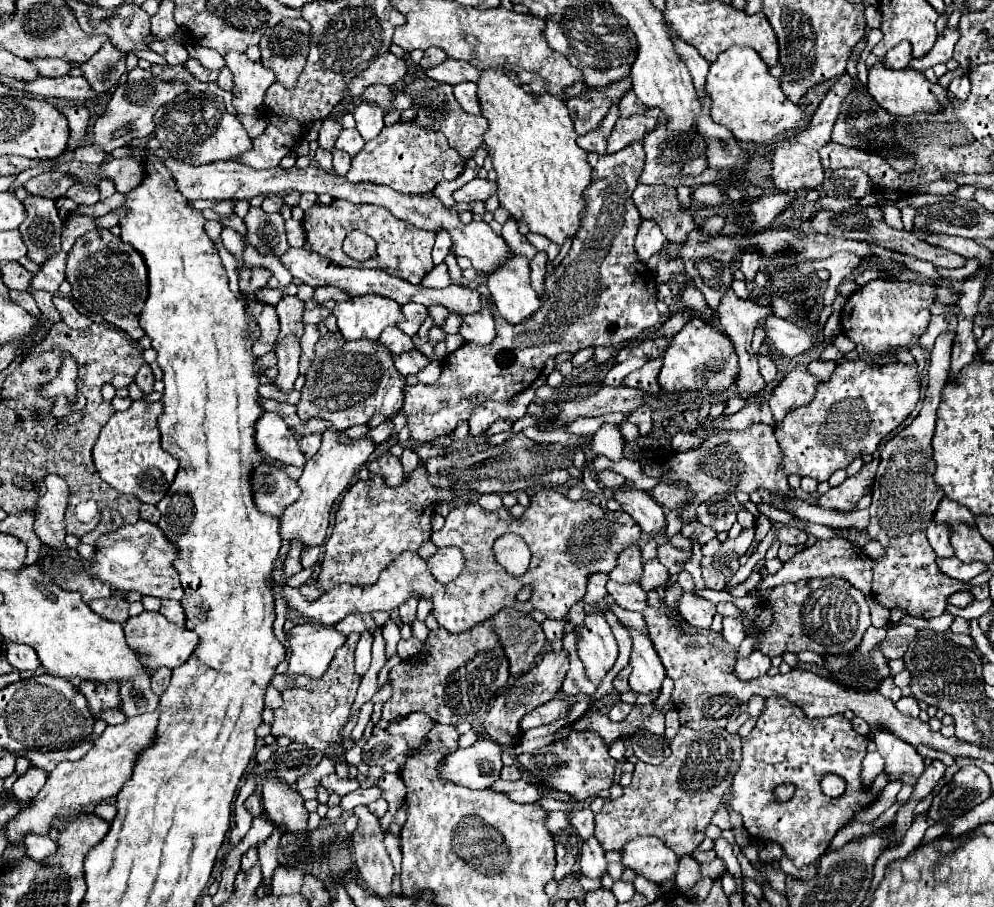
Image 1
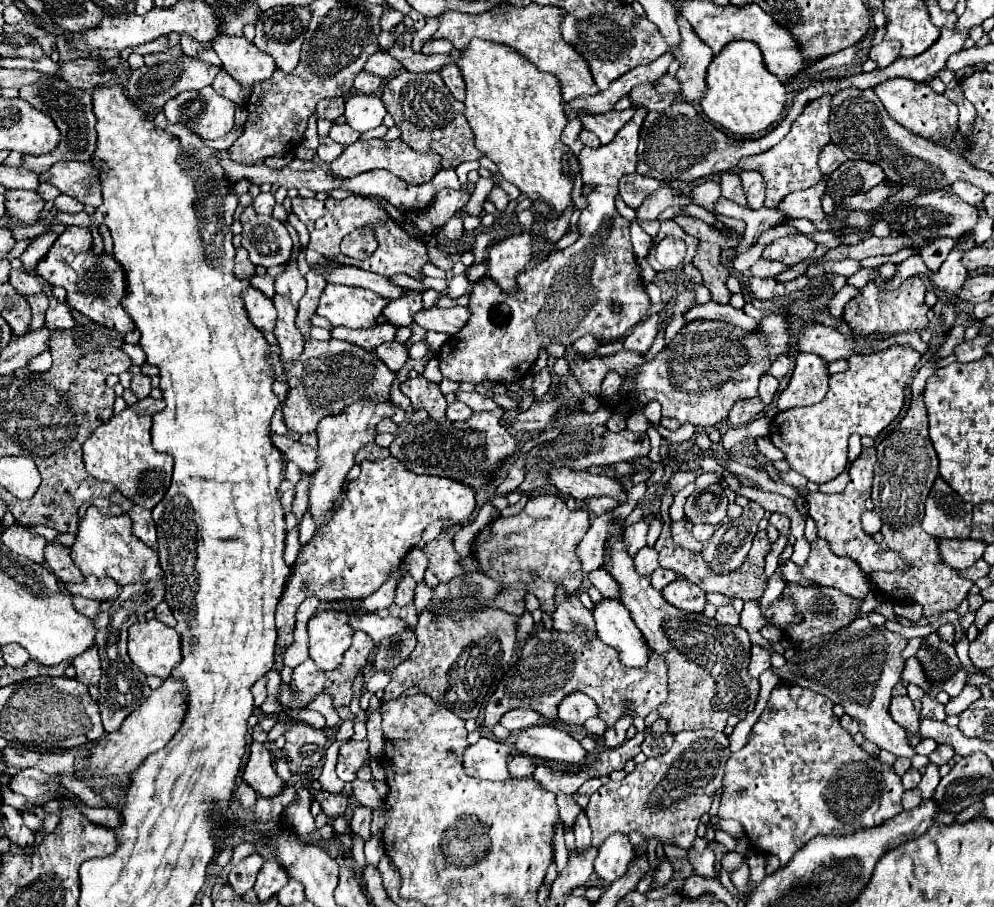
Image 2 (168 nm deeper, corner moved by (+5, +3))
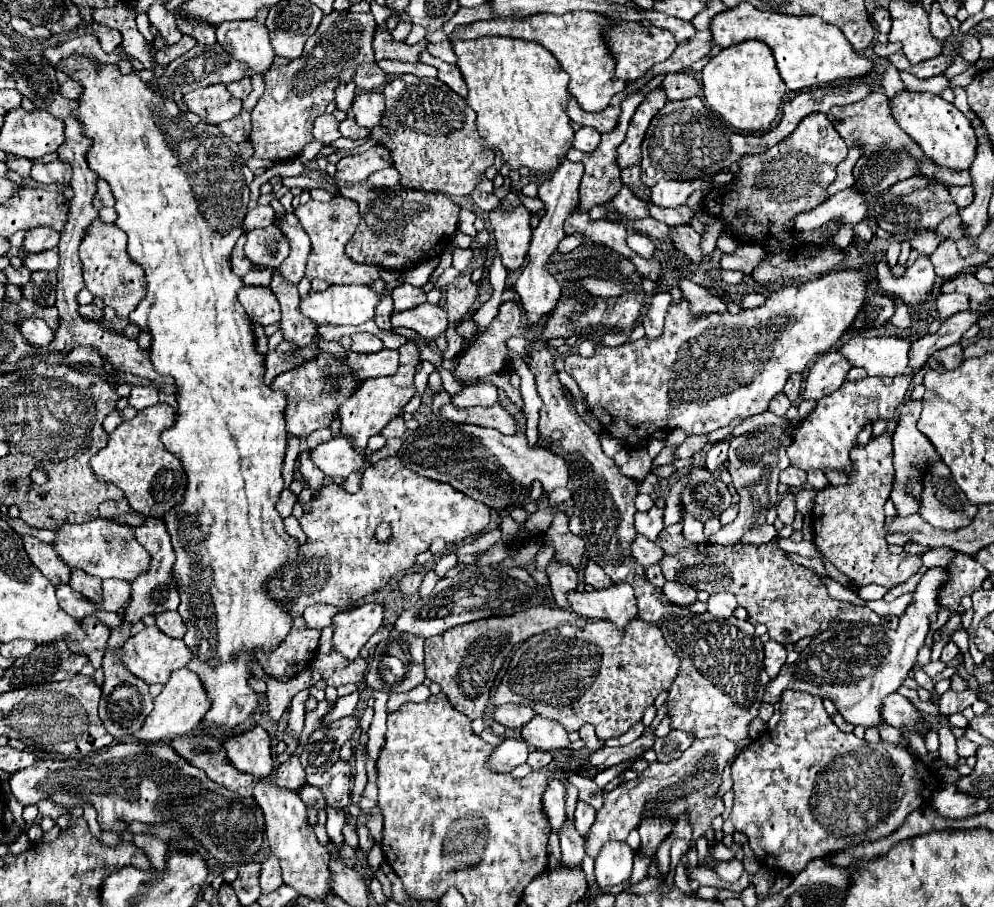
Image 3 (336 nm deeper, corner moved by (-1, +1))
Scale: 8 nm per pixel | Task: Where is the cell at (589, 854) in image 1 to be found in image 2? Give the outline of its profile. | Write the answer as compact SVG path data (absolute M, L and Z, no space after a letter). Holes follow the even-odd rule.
M585 812L579 814L579 818L575 820L575 830L573 832L575 832L575 838L577 838L577 852L583 854L591 846L591 828L589 828Z

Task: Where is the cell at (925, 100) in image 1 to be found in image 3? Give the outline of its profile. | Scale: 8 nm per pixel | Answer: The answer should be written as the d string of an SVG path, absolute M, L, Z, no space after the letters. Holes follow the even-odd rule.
M903 92L891 100L891 108L897 124L921 146L929 160L957 172L971 168L977 154L977 136L967 116L959 112L955 104L929 92Z

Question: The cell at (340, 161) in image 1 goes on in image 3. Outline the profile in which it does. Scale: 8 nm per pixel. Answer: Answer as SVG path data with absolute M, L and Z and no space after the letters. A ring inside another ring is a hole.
M321 114L315 120L313 136L315 136L315 140L321 140L325 144L331 144L333 140L341 138L341 134L339 134L339 122L335 120L335 116L333 114Z

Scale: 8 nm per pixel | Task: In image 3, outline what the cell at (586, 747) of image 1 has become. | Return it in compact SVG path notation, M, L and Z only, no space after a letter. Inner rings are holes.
M535 716L533 720L529 720L523 728L521 728L521 738L539 750L547 750L547 752L557 752L569 746L569 738L565 728L549 718L543 716Z

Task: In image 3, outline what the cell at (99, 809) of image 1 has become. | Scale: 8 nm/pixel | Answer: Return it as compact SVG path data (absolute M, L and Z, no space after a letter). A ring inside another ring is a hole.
M135 834L135 844L149 856L153 868L163 874L165 870L165 854L167 854L167 844L159 840L157 836L147 836L147 834Z

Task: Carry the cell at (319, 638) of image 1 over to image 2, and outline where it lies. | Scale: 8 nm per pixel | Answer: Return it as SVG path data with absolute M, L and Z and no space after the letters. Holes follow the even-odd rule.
M327 610L327 612L315 614L309 620L309 626L307 626L307 634L309 634L309 658L321 670L335 670L341 664L341 660L343 660L343 652L351 646L353 630L347 626L347 618L349 618L349 612L345 612L345 610Z

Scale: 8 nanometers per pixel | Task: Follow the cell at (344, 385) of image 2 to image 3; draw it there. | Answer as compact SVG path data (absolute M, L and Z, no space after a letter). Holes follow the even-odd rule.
M319 352L317 360L311 360L309 364L303 364L301 368L295 368L293 372L285 372L277 376L271 384L273 390L281 390L287 396L287 408L285 408L285 420L287 420L287 432L297 438L305 438L311 432L319 428L329 428L333 410L345 402L345 398L351 396L351 392L357 388L359 380L353 380L349 376L347 362L335 360L327 352Z

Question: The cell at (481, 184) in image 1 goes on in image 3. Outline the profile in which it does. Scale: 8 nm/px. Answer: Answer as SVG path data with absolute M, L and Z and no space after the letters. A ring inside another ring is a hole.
M367 184L339 186L343 198L351 198L359 206L359 226L345 246L346 255L361 264L381 266L385 270L409 270L419 262L441 256L453 242L459 222L459 206L435 192L417 190L377 190Z

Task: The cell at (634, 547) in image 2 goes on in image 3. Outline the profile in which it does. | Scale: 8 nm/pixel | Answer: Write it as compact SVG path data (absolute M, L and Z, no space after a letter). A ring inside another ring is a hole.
M653 506L647 512L635 512L635 528L639 534L647 536L649 540L655 540L663 526L663 508Z

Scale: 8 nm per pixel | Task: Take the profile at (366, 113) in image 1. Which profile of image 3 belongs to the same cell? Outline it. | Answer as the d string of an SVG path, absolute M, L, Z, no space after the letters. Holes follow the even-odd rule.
M357 92L353 98L353 112L355 112L355 120L357 124L365 126L365 128L373 128L379 124L381 116L385 110L385 98L381 92Z

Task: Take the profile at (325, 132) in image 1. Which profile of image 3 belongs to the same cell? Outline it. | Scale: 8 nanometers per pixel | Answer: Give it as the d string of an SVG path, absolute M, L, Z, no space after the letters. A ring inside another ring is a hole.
M343 82L335 88L335 100L337 100L337 108L339 110L349 110L351 102L355 96L355 84L353 82Z

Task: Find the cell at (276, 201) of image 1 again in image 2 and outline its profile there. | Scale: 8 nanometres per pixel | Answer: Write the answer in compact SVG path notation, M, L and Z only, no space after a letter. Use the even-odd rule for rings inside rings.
M259 194L255 200L253 200L253 208L259 212L259 214L271 214L273 212L273 206L275 206L275 198L273 194Z

